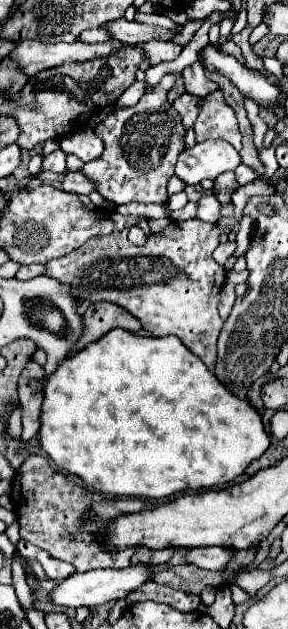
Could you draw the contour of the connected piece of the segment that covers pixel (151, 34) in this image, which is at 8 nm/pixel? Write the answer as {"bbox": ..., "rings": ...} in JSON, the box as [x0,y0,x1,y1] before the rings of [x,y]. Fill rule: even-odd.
{"bbox":[105,18,181,44],"rings":[[[125,18],[119,20],[111,20],[105,24],[109,28],[109,32],[113,34],[115,40],[123,42],[123,44],[141,44],[145,40],[163,40],[163,42],[171,42],[177,34],[181,34],[181,30],[169,30],[169,28],[153,28],[147,24],[139,24],[139,22],[127,22]]]}

